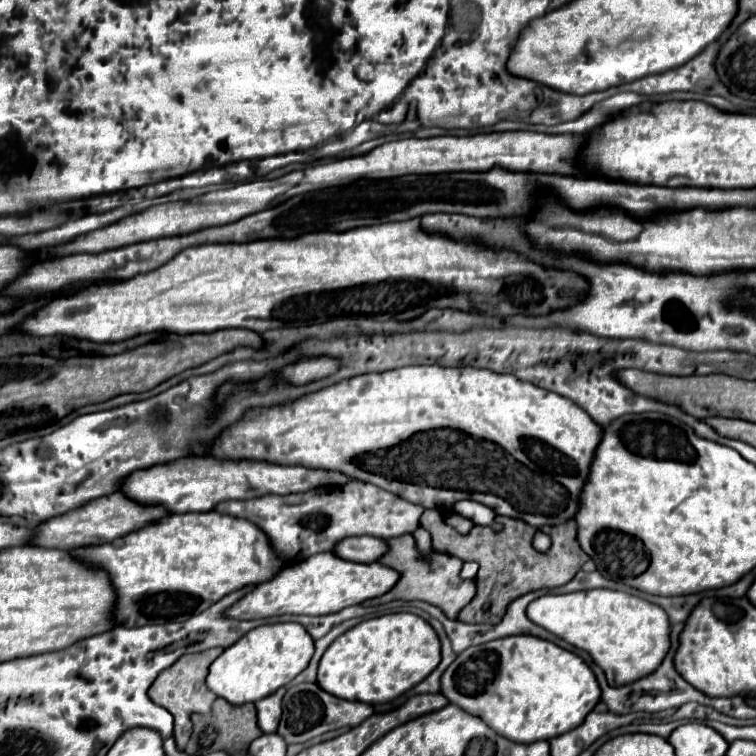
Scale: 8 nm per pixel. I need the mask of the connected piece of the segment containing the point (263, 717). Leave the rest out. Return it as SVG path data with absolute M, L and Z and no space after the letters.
M277 689L273 695L259 699L255 703L257 707L257 719L259 719L259 727L263 733L273 733L277 729L279 717L281 717L281 699L285 695L285 689Z

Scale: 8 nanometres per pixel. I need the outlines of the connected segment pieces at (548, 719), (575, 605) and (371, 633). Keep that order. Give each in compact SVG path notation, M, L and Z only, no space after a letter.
M533 635L501 637L465 649L441 675L441 693L515 743L553 739L579 727L601 699L597 679L581 657Z
M591 589L567 595L545 595L527 607L527 615L573 647L587 651L605 671L613 687L647 677L659 667L671 647L671 623L667 613L659 605L623 591Z
M391 613L361 621L337 637L319 661L317 685L327 693L363 703L387 703L421 683L439 663L441 645L433 627L413 613Z

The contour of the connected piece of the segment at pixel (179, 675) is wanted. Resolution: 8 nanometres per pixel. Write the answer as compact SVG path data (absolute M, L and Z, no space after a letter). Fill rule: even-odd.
M221 647L217 649L209 649L209 651L203 651L203 653L187 653L187 655L181 655L171 667L163 669L157 679L153 681L153 685L149 687L149 697L153 703L165 707L173 719L175 719L175 741L177 741L177 749L183 751L185 745L187 745L187 739L191 735L191 717L193 713L209 713L211 711L211 705L213 701L217 699L217 695L213 695L213 691L207 689L205 685L205 677L207 677L207 669L209 665L223 653Z

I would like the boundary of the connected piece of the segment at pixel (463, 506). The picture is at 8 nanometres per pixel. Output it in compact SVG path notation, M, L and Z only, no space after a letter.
M457 501L453 505L453 511L471 519L477 525L491 525L495 519L495 513L485 505L477 503L477 501Z

